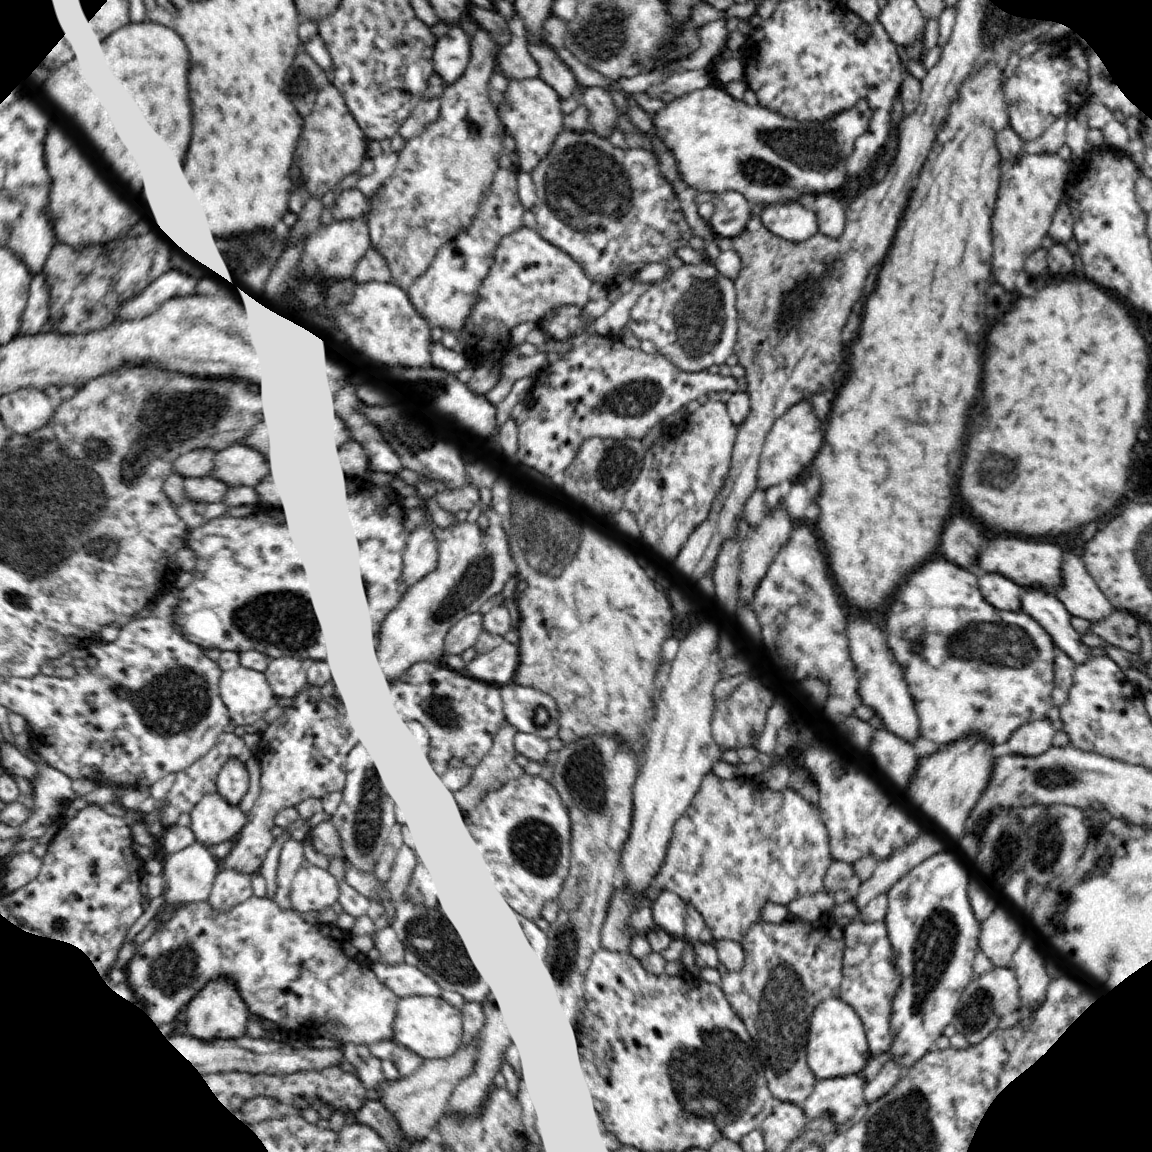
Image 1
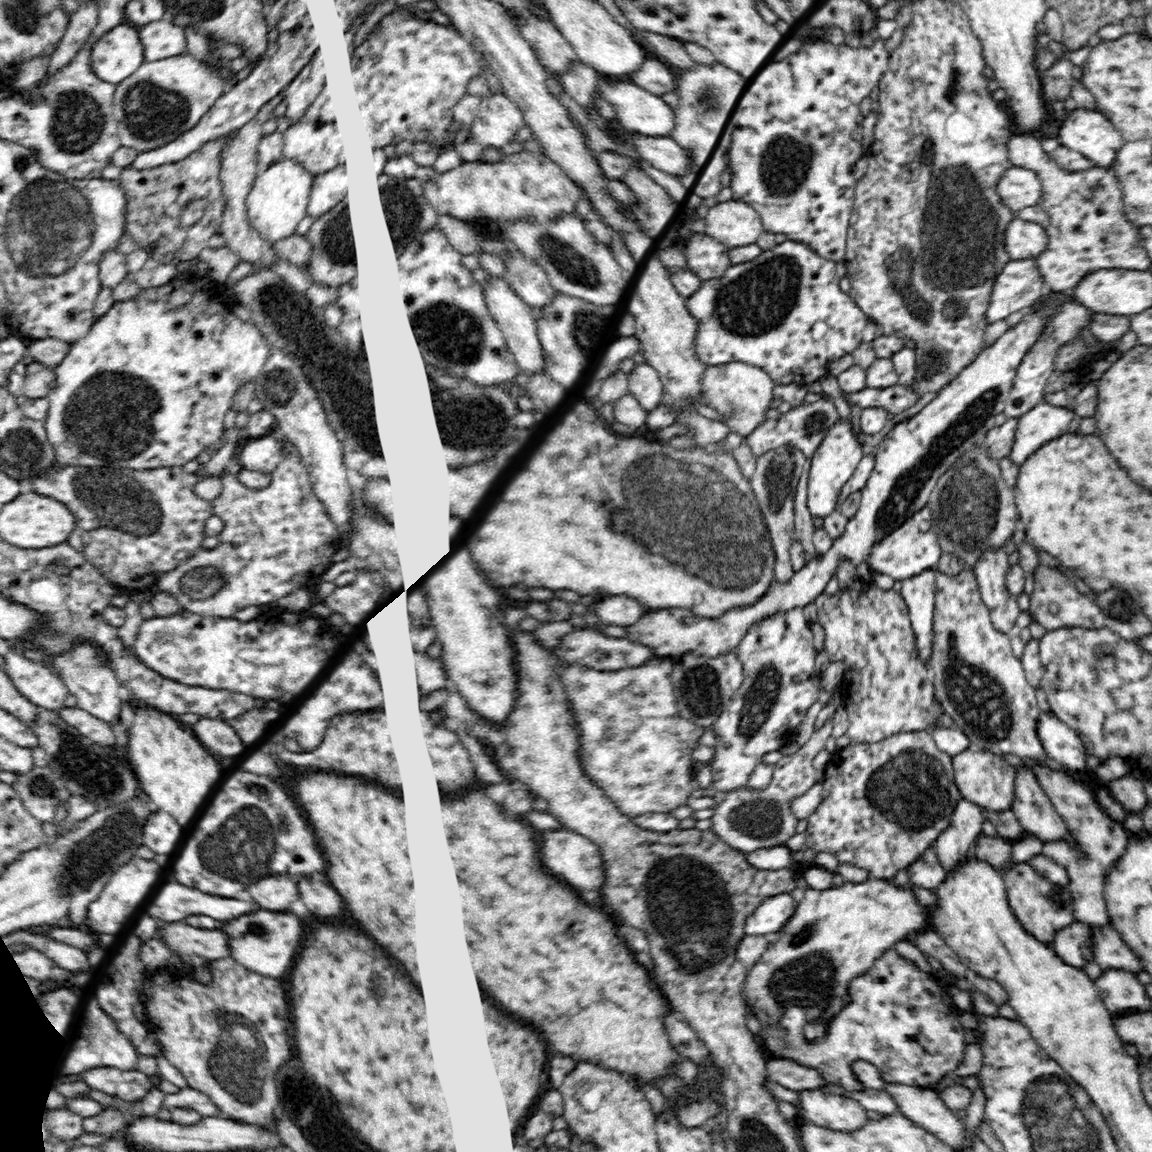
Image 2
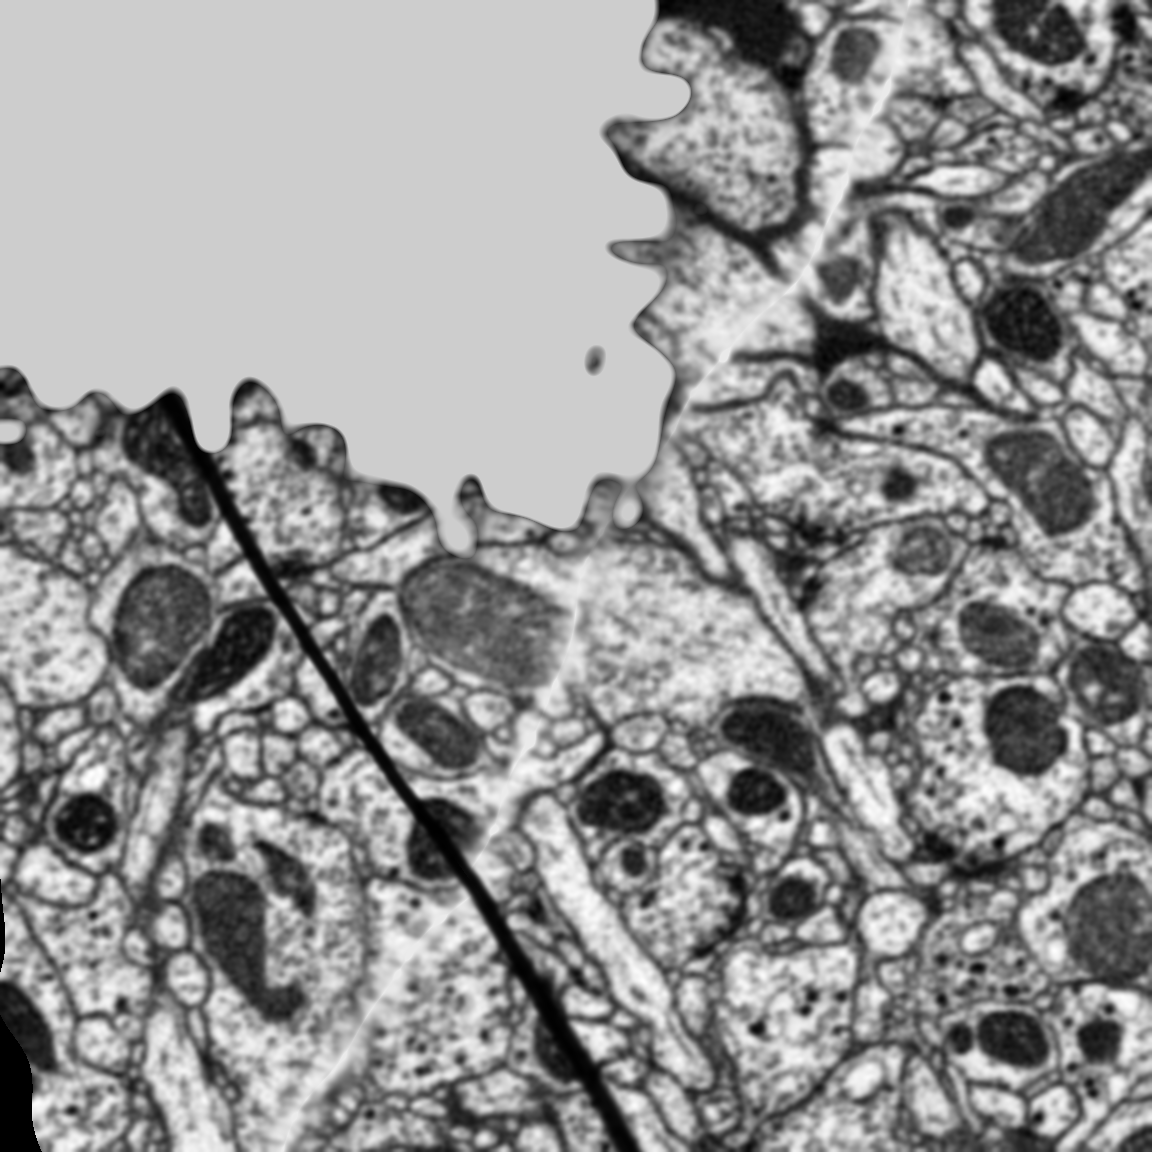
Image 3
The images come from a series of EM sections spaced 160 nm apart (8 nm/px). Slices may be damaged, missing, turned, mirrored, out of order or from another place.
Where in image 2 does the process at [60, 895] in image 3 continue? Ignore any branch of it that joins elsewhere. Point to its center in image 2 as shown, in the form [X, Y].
[1127, 292]

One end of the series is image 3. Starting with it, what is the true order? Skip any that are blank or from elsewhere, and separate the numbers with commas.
3, 2, 1

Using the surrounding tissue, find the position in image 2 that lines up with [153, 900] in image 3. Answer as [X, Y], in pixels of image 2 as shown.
[1018, 264]

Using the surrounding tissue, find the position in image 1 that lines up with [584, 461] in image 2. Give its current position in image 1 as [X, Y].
[558, 621]

